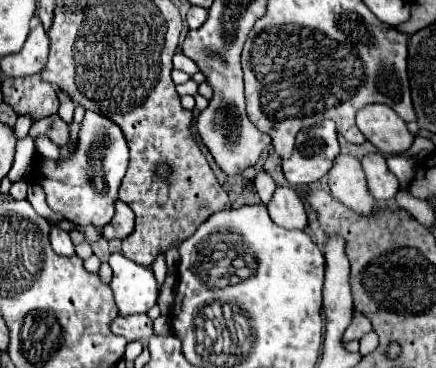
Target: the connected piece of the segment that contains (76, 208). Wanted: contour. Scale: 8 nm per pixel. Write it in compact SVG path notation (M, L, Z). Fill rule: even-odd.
M85 112L75 156L61 162L41 160L37 182L43 186L47 194L47 204L53 212L59 212L65 220L77 226L91 224L101 228L115 214L113 202L117 200L117 190L121 178L127 172L127 164L129 164L129 146L119 126L115 126L101 114ZM95 164L99 164L101 170L95 170Z

